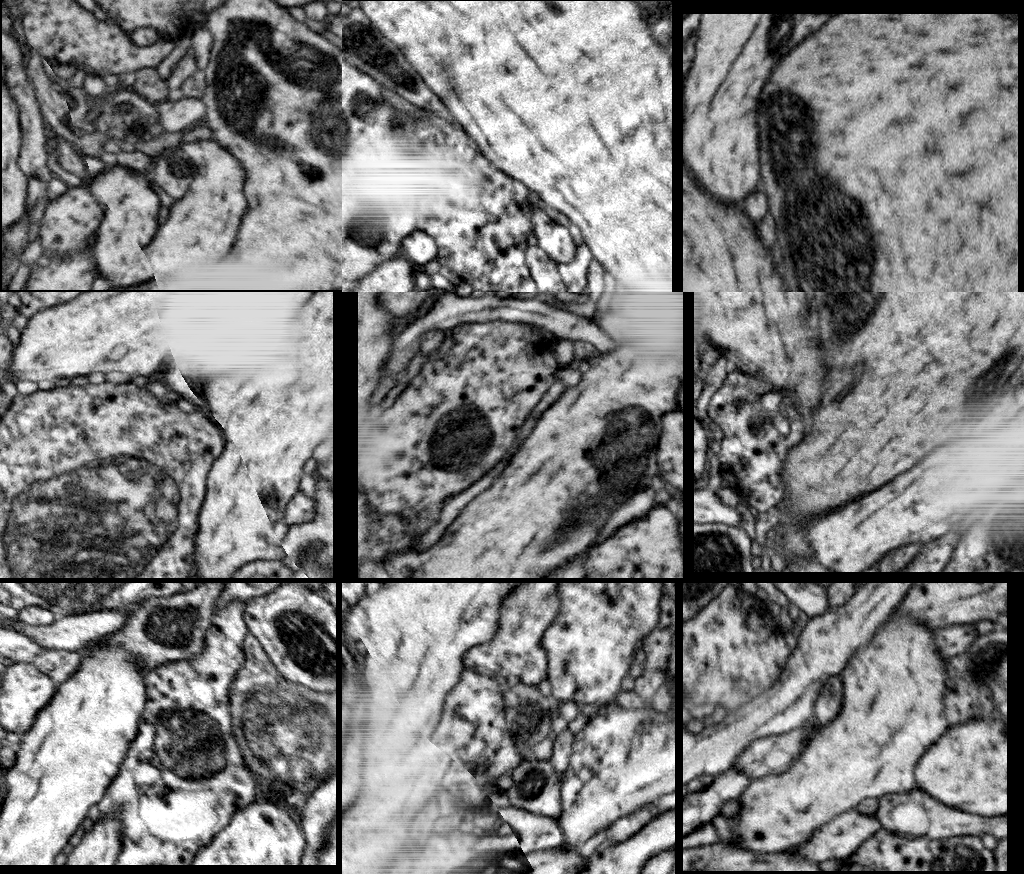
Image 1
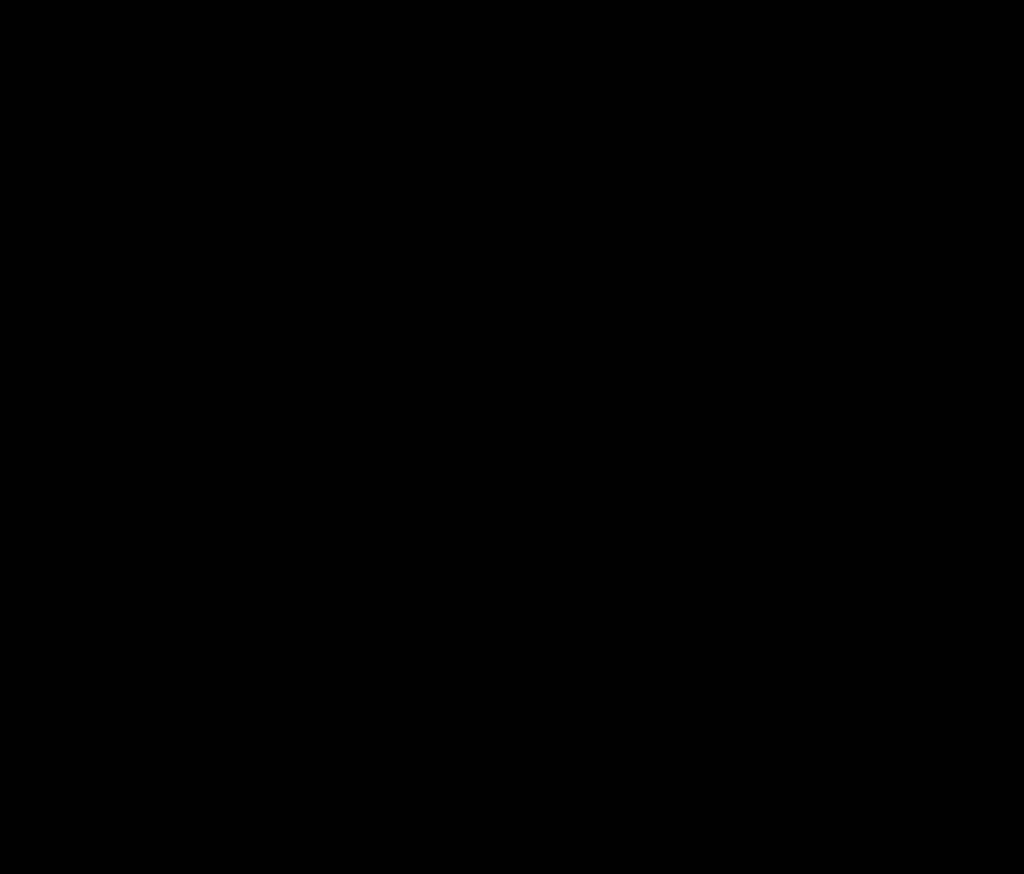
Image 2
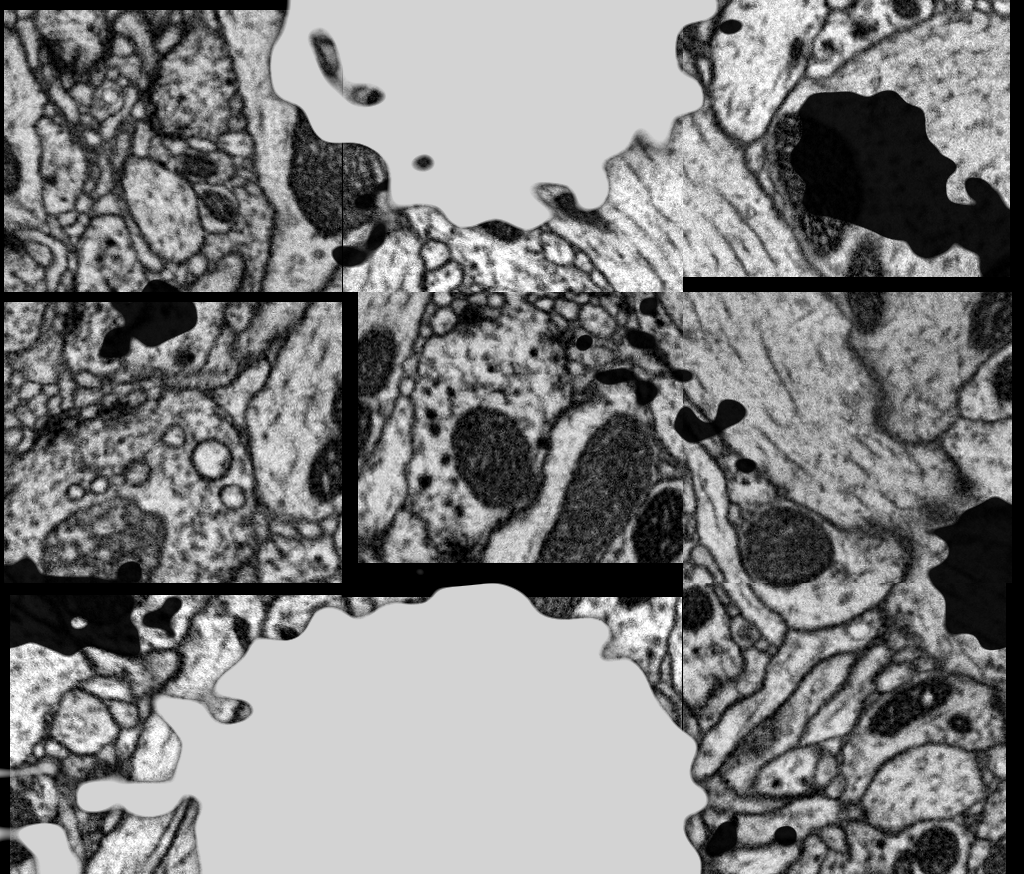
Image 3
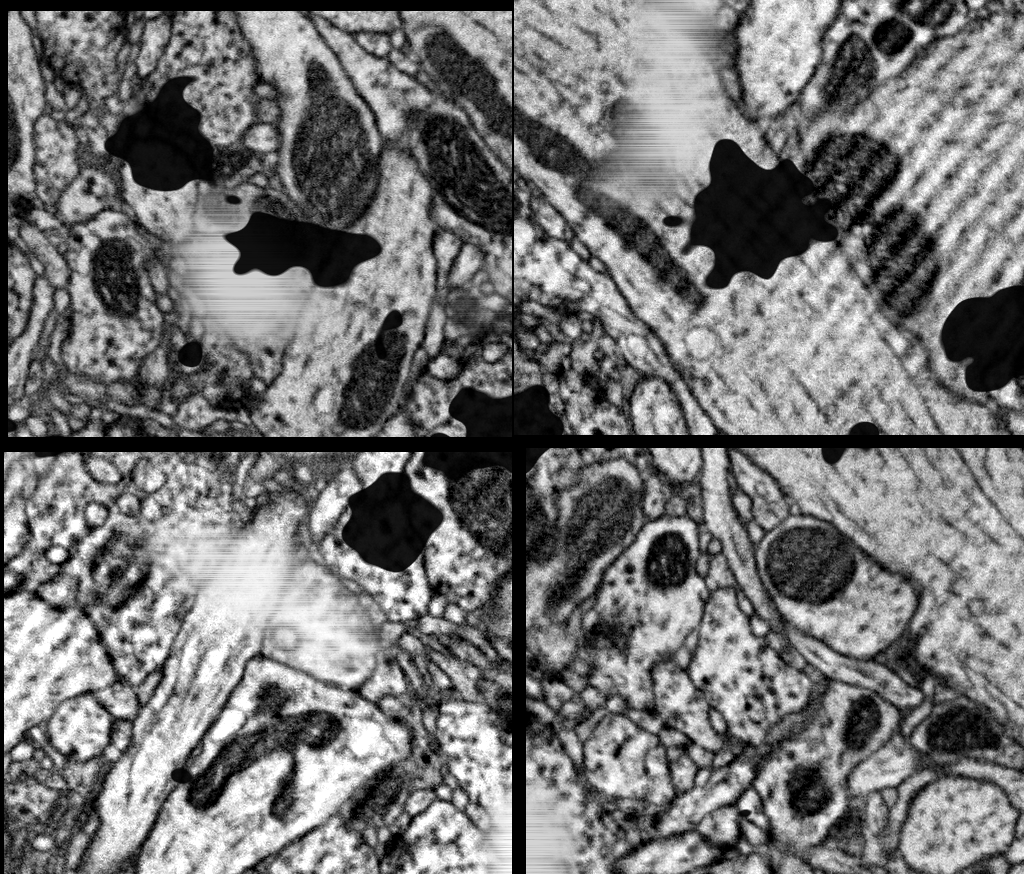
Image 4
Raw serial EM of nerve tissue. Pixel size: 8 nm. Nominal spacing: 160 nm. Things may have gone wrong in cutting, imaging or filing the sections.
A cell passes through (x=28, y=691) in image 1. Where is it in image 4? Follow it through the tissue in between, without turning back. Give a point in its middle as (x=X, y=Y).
(x=81, y=729)

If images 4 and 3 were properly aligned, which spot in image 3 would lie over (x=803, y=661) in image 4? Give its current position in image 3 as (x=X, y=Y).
(x=764, y=648)

